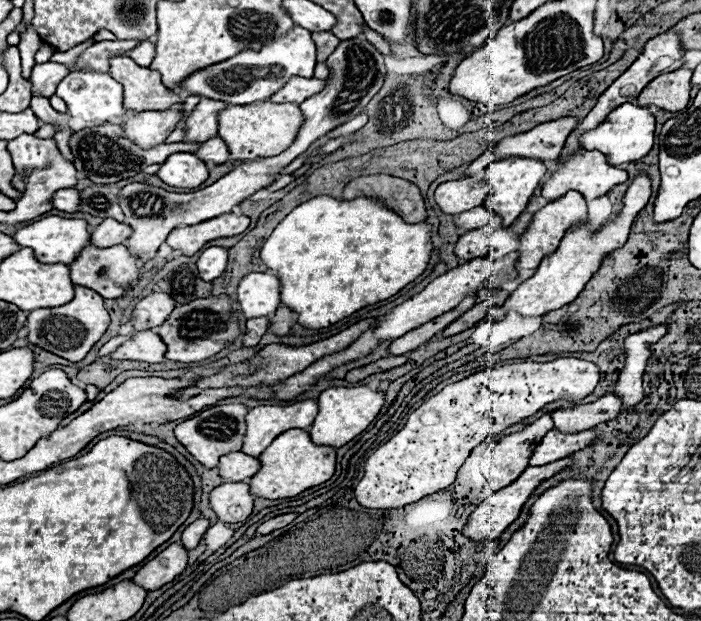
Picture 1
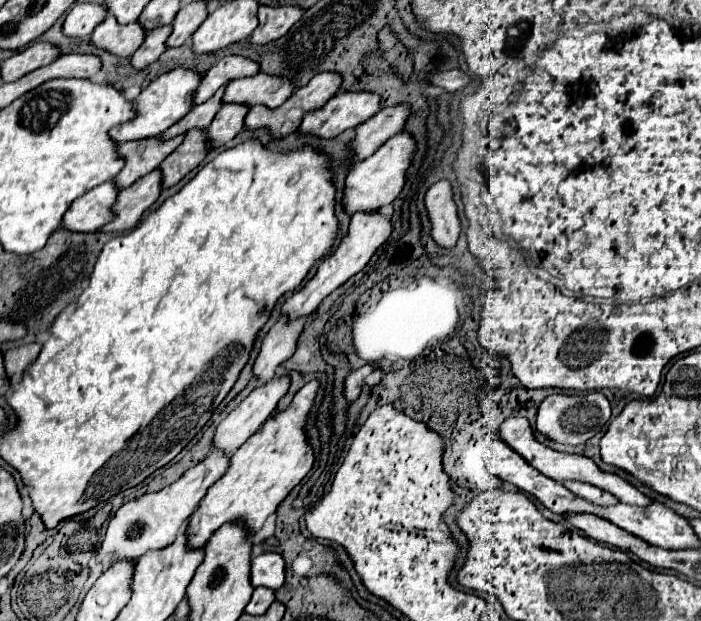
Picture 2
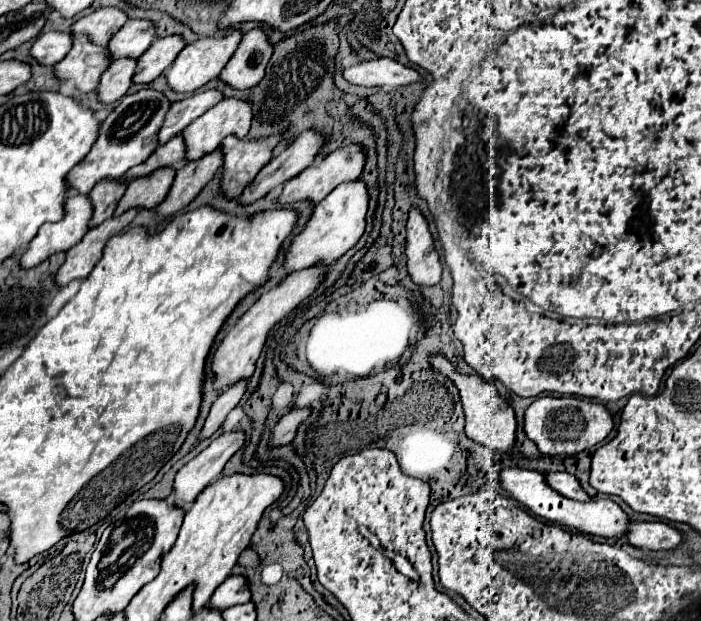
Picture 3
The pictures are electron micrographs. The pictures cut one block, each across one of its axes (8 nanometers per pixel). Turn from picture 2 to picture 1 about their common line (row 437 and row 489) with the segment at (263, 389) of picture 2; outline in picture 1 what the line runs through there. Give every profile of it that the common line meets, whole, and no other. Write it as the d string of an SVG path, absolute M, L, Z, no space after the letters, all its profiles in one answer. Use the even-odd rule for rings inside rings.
M226 482L210 492L210 504L220 522L242 522L252 514L254 496L248 482Z

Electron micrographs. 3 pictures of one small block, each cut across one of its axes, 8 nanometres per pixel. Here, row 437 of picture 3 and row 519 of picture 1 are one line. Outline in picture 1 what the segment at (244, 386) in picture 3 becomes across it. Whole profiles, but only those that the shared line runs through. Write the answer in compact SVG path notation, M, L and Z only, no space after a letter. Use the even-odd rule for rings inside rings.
M200 518L200 520L196 520L194 524L190 524L190 526L184 530L184 534L182 534L182 544L184 544L188 550L196 548L198 542L202 540L204 532L208 530L208 526L210 526L210 520L206 520L206 518Z

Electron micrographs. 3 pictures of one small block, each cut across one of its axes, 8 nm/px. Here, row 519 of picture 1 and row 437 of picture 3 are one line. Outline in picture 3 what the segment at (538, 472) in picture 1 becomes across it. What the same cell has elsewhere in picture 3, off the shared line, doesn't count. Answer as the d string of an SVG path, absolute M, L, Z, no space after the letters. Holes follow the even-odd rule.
M432 356L430 358L432 366L446 374L448 378L454 380L454 384L460 390L462 396L462 404L464 404L464 414L466 414L466 436L478 444L484 444L496 452L504 452L504 454L512 454L516 450L516 414L514 408L502 400L498 396L498 392L492 388L490 382L486 382L482 376L464 376L464 374L456 374L452 364L444 358L444 356Z

